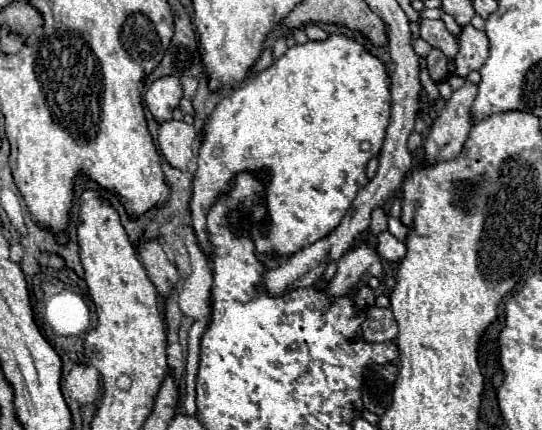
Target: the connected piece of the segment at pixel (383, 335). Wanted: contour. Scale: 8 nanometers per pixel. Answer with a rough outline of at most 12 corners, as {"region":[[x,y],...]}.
{"region":[[372,306],[362,324],[370,342],[398,336],[390,308]]}

